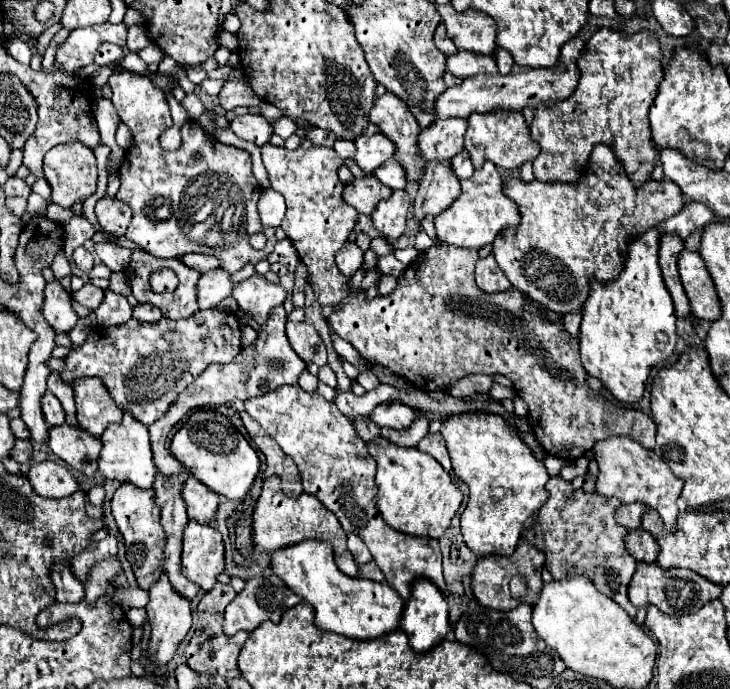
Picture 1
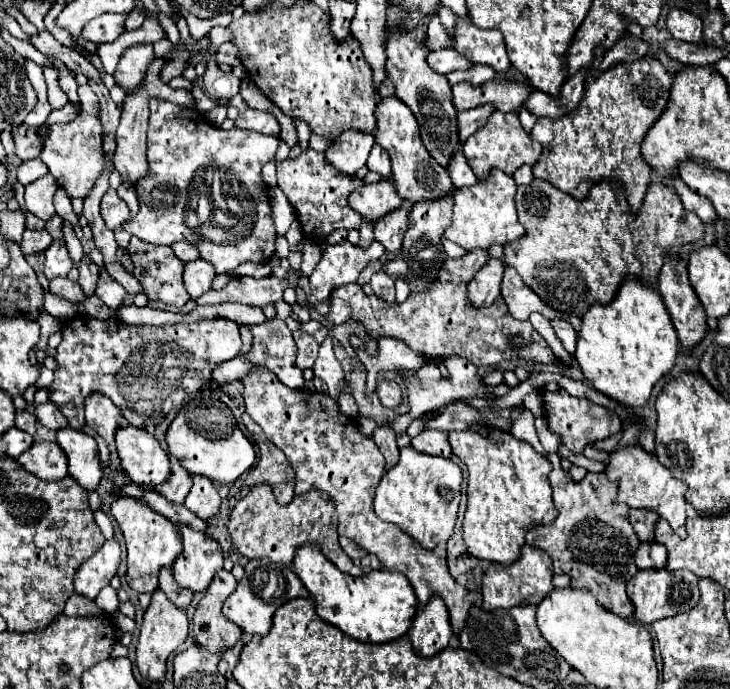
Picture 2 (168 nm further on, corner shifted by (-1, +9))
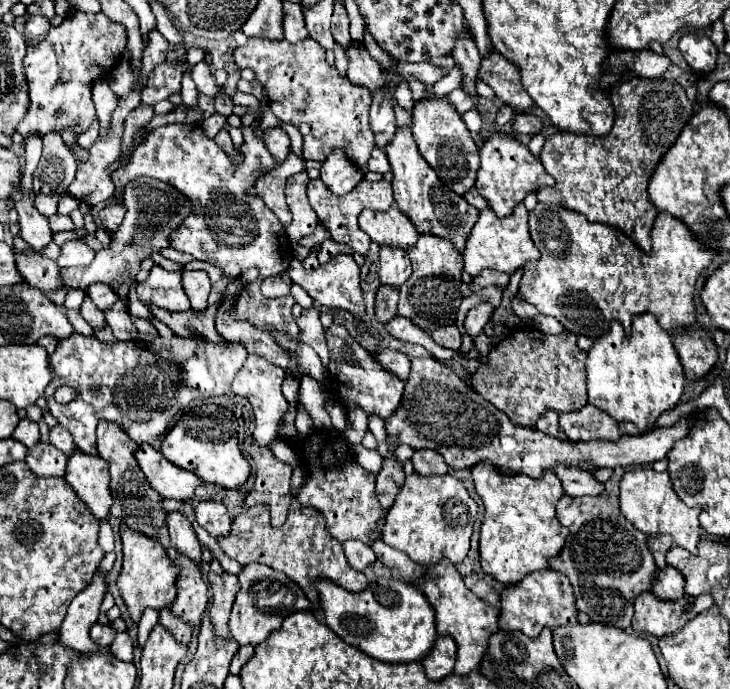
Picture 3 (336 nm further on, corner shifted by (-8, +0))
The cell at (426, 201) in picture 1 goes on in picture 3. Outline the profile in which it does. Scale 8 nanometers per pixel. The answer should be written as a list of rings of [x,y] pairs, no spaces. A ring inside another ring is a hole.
[[[420,236],[418,242],[408,248],[408,256],[412,262],[412,276],[408,278],[408,284],[400,288],[400,302],[396,314],[410,318],[426,334],[434,332],[440,326],[454,324],[458,306],[462,302],[462,254],[452,252],[452,244],[448,244],[448,240]]]

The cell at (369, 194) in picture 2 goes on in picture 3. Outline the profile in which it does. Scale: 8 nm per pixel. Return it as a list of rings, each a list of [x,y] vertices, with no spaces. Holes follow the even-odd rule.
[[[392,206],[388,212],[364,210],[360,214],[360,228],[378,246],[408,250],[418,240],[416,228],[412,228],[412,224],[408,224],[408,218],[396,206]]]

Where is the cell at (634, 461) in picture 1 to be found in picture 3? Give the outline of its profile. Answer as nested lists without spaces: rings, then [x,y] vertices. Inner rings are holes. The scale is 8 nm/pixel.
[[[652,468],[626,472],[620,482],[620,510],[624,512],[628,522],[634,524],[634,528],[644,532],[646,536],[668,534],[674,538],[676,546],[686,548],[690,554],[698,554],[696,544],[700,540],[700,510],[682,504],[670,484],[668,472],[654,472]]]

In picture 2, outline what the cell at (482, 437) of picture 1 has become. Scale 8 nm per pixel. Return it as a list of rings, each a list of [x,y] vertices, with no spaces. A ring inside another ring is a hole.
[[[487,429],[485,435],[479,431],[449,431],[449,443],[453,453],[467,465],[469,481],[467,481],[467,511],[463,519],[463,539],[471,555],[477,559],[497,561],[503,565],[513,563],[519,557],[521,547],[525,545],[525,533],[539,525],[551,523],[557,517],[557,509],[551,499],[551,485],[547,475],[551,471],[551,463],[539,455],[527,441],[515,439],[509,431],[501,429]]]

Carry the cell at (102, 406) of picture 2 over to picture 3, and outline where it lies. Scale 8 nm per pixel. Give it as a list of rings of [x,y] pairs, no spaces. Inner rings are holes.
[[[100,422],[98,424],[98,454],[104,458],[110,466],[110,492],[114,498],[114,504],[110,506],[110,516],[120,518],[130,530],[140,532],[148,538],[156,538],[160,528],[166,524],[168,512],[162,508],[162,496],[150,488],[146,476],[140,472],[140,466],[134,458],[134,452],[138,444],[128,438],[128,434],[118,424]]]

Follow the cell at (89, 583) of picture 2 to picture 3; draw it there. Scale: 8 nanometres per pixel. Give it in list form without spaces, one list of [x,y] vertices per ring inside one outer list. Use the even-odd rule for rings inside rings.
[[[96,574],[92,578],[92,584],[72,600],[68,614],[66,614],[60,630],[56,632],[58,634],[56,642],[64,644],[76,652],[100,650],[96,644],[92,644],[88,632],[90,632],[92,620],[96,620],[100,614],[100,602],[102,602],[106,588],[108,588],[106,578]]]

